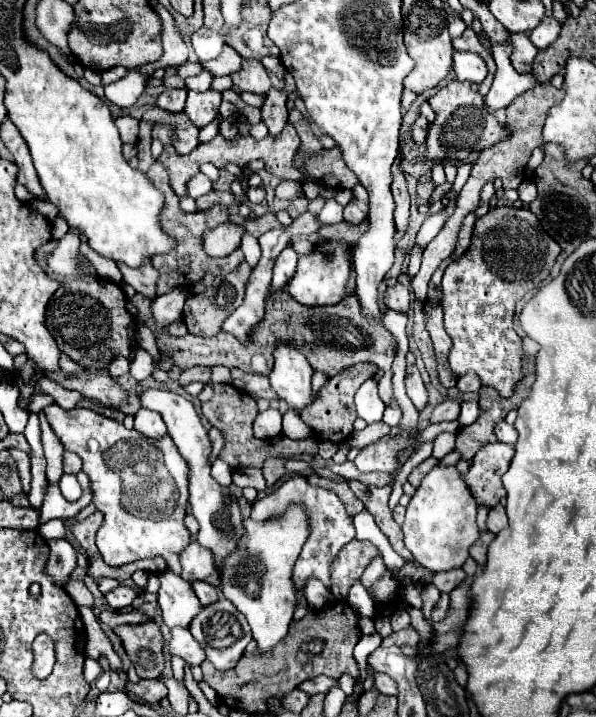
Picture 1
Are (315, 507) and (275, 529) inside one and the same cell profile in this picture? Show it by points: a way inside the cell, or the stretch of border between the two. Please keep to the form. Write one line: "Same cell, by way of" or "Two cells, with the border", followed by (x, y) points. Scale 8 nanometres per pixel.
Two cells, with the border (257, 522), (264, 523), (268, 520), (273, 520), (275, 517), (282, 517), (293, 505), (300, 505), (306, 511), (309, 533)

